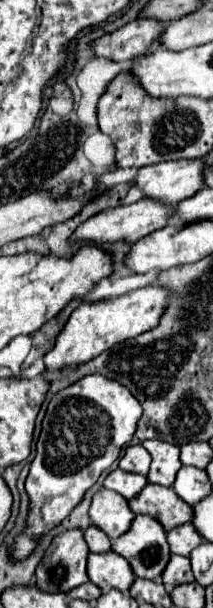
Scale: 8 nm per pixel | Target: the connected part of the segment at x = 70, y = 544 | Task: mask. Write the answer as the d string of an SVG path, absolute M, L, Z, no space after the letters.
M69 530L69 532L63 532L59 534L51 548L47 548L45 556L43 556L43 562L37 566L37 572L35 572L35 586L39 590L45 590L45 592L69 592L77 586L81 586L83 582L87 582L87 572L85 572L85 564L87 564L87 556L89 556L89 548L83 540L83 532L81 530Z

